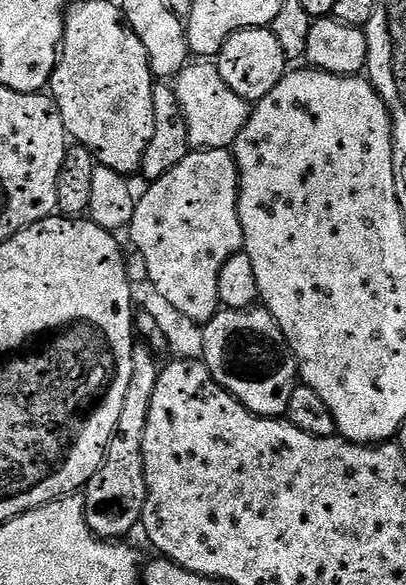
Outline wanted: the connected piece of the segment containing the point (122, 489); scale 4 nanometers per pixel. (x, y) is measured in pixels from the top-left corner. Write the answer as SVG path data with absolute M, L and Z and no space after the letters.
M141 346L134 347L133 369L131 370L131 383L127 386L127 394L123 397L123 410L119 414L119 422L115 434L105 451L103 462L99 470L87 481L83 489L85 498L85 517L87 526L100 540L110 542L120 541L133 527L141 524L141 516L145 513L145 499L147 486L145 485L145 467L143 466L143 434L147 430L147 414L151 408L151 394L155 394L155 382L159 371L159 363Z

